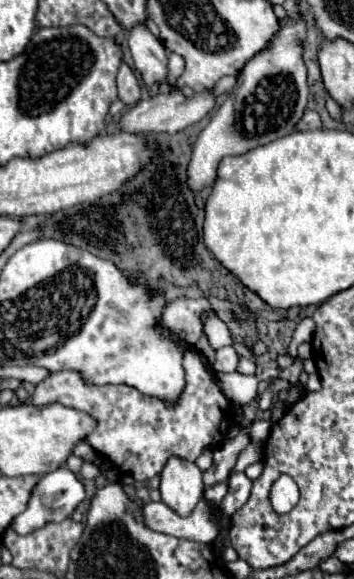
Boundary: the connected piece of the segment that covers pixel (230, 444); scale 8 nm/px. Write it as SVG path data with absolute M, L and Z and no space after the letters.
M241 427L241 431L231 437L231 439L225 439L215 451L213 451L213 465L203 473L203 481L205 481L205 487L209 485L215 485L219 481L225 481L239 457L239 453L251 443L251 427Z

